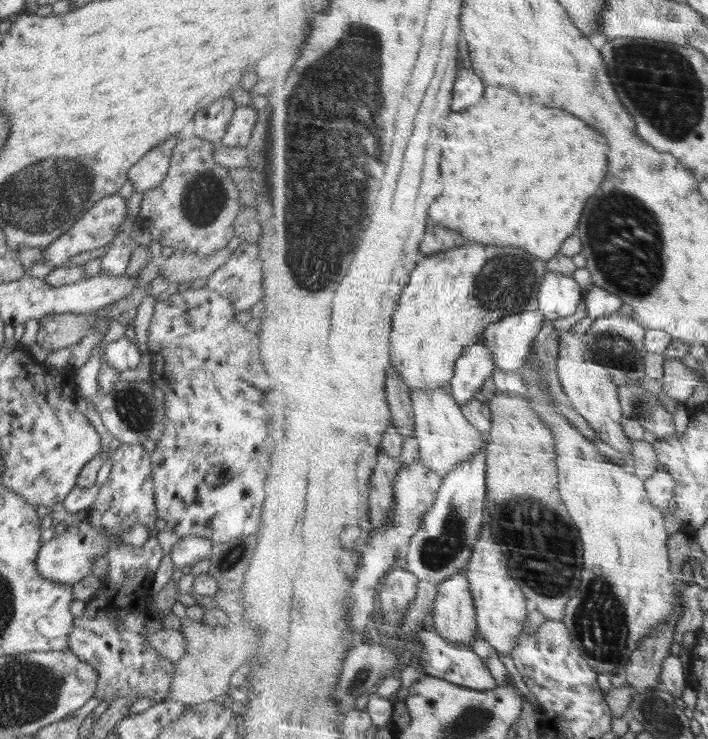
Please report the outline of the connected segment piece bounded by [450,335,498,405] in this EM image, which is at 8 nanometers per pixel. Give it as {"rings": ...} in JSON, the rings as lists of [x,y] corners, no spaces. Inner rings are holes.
{"rings":[[[486,338],[467,348],[466,354],[458,359],[455,377],[451,380],[452,394],[461,405],[474,400],[486,381],[496,372],[496,356],[486,346]]]}

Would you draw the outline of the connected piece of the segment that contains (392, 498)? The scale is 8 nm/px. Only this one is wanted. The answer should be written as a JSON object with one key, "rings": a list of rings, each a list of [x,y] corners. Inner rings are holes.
{"rings":[[[386,450],[380,452],[379,463],[375,471],[373,492],[371,494],[371,517],[373,528],[388,528],[394,524],[397,510],[396,486],[402,473],[400,457],[392,458]]]}

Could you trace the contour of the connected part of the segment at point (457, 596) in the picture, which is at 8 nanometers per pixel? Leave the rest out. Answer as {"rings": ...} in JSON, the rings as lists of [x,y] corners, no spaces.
{"rings":[[[468,570],[439,583],[433,618],[436,630],[454,644],[469,645],[480,638],[475,596]]]}

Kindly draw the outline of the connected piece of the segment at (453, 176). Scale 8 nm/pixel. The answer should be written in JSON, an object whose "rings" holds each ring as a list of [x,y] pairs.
{"rings":[[[492,86],[488,88],[484,100],[480,102],[480,106],[470,108],[468,112],[454,112],[448,122],[448,144],[444,148],[444,180],[446,180],[446,192],[444,196],[440,196],[440,200],[432,206],[432,220],[436,222],[436,226],[444,226],[444,228],[452,228],[464,236],[468,236],[472,242],[482,242],[488,246],[512,246],[516,248],[526,248],[526,251],[536,256],[540,260],[549,260],[558,256],[562,250],[564,243],[576,234],[579,230],[580,220],[584,214],[584,208],[588,204],[588,200],[600,190],[606,172],[608,172],[608,140],[594,128],[590,128],[584,120],[572,116],[570,112],[562,112],[560,108],[548,108],[544,104],[534,102],[530,96],[522,96],[516,92],[510,92],[508,88],[500,88],[500,86]]]}

